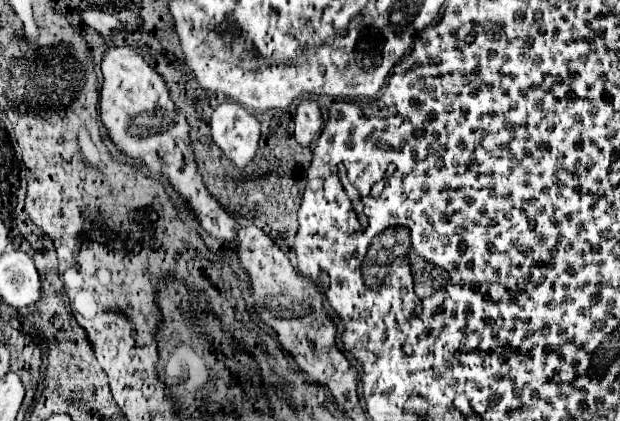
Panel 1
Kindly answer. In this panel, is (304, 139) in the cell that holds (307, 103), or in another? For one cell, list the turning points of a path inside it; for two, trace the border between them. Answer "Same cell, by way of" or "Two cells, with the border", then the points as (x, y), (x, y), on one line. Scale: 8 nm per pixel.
Same cell, by way of (300, 116)

